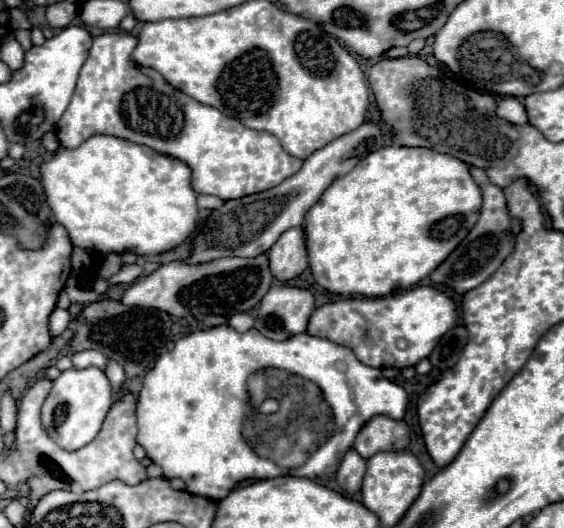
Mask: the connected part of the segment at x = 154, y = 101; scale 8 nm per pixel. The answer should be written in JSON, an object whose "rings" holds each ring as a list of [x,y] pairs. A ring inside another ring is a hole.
{"rings":[[[103,33],[93,39],[73,99],[55,129],[61,145],[73,149],[95,133],[107,133],[151,147],[157,153],[175,157],[191,167],[191,187],[195,193],[215,195],[223,201],[249,195],[249,189],[253,189],[251,193],[259,193],[277,187],[301,169],[303,161],[285,153],[275,135],[249,129],[237,119],[223,115],[219,109],[203,105],[171,87],[155,69],[135,65],[129,59],[135,45],[137,37],[131,33]],[[227,167],[263,167],[263,173],[255,175],[257,181],[253,181],[249,189],[233,187],[229,191],[217,191],[219,175],[225,173]]]}

